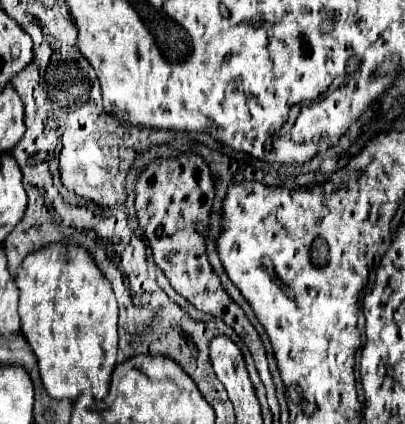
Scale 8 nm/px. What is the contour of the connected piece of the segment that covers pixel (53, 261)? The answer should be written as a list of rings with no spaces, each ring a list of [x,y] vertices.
[[[48,244],[34,254],[28,254],[16,274],[20,290],[20,320],[22,336],[36,354],[42,384],[50,398],[76,400],[88,388],[90,392],[106,394],[118,352],[118,306],[110,282],[98,270],[90,252],[76,244]]]

